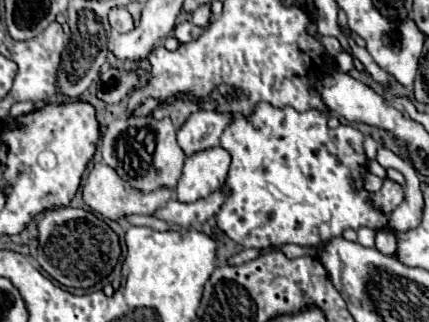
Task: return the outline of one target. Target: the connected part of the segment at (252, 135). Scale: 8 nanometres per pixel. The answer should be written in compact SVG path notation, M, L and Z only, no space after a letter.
M259 102L249 118L235 118L223 132L221 146L233 160L225 180L229 196L217 214L217 226L245 248L269 248L281 244L317 246L333 236L341 236L345 228L383 228L387 224L387 214L403 202L405 192L393 180L385 180L383 188L375 194L369 194L363 188L367 172L364 139L365 136L351 125L329 128L327 112L307 110L301 114L293 108L275 108L267 102Z

